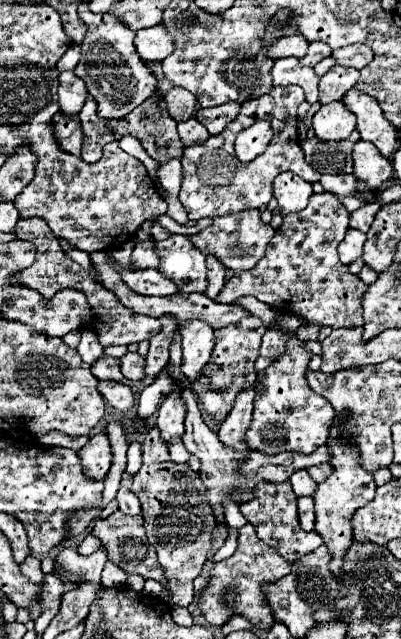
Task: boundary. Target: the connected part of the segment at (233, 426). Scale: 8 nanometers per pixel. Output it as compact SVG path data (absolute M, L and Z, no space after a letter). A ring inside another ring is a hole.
M254 388L240 392L236 396L236 402L234 402L228 418L222 422L222 426L218 430L220 442L224 442L224 446L236 450L238 454L252 452L252 450L248 450L248 444L244 442L244 434L252 422L252 402L254 402Z

